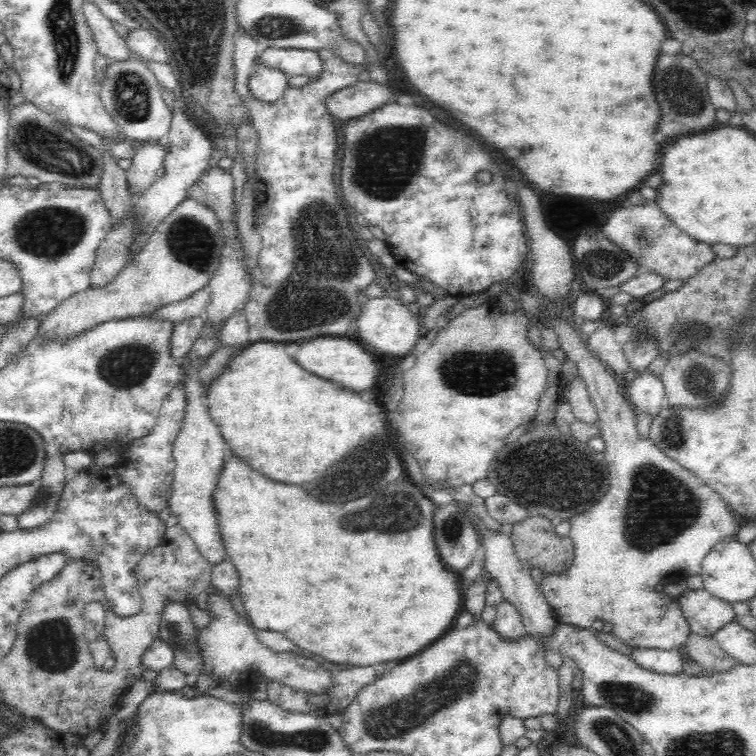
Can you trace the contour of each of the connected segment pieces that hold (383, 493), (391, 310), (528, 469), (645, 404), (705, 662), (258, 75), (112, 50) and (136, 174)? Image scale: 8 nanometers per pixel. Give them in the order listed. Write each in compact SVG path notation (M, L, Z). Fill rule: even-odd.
M235 455L228 456L224 462L224 472L220 474L218 488L214 490L214 505L218 511L218 525L225 540L226 551L240 574L239 588L248 620L260 630L276 630L286 634L295 646L308 650L333 663L352 663L365 667L372 664L395 664L401 660L426 650L454 628L455 621L464 610L463 582L460 573L449 568L439 555L433 535L433 514L435 505L428 493L412 484L389 484L376 494L364 498L334 504L308 496L299 486L276 482L252 470Z
M387 296L372 297L364 304L362 314L358 318L358 334L364 344L368 344L372 350L386 354L386 356L398 356L404 358L416 345L416 341L425 333L419 318L414 316L405 303Z
M543 347L540 350L548 369L547 388L542 394L536 416L532 419L534 426L518 440L508 442L498 449L486 477L494 484L496 492L510 495L526 505L531 516L542 515L557 522L588 511L605 494L609 485L609 470L603 452L594 451L587 442L578 441L574 435L564 435L558 431L558 427L552 427L556 406L560 401L559 375L562 362ZM538 450L546 450L546 456L542 456L544 460L538 458Z
M648 367L636 372L634 380L626 386L626 391L636 412L643 410L654 416L658 409L665 404L664 383L661 377L656 376Z
M691 633L684 645L689 657L699 662L705 672L722 672L738 664L718 646L714 637Z
M258 55L252 65L249 86L257 98L274 102L289 88L288 77L280 68L265 64Z
M86 2L83 12L98 52L106 55L112 62L121 62L132 58L132 53L126 45L126 39L116 33L112 21L103 15L97 6Z
M148 141L137 144L131 158L132 164L126 171L131 197L142 196L150 188L149 184L157 180L156 172L162 168L166 152L165 142L161 144Z

